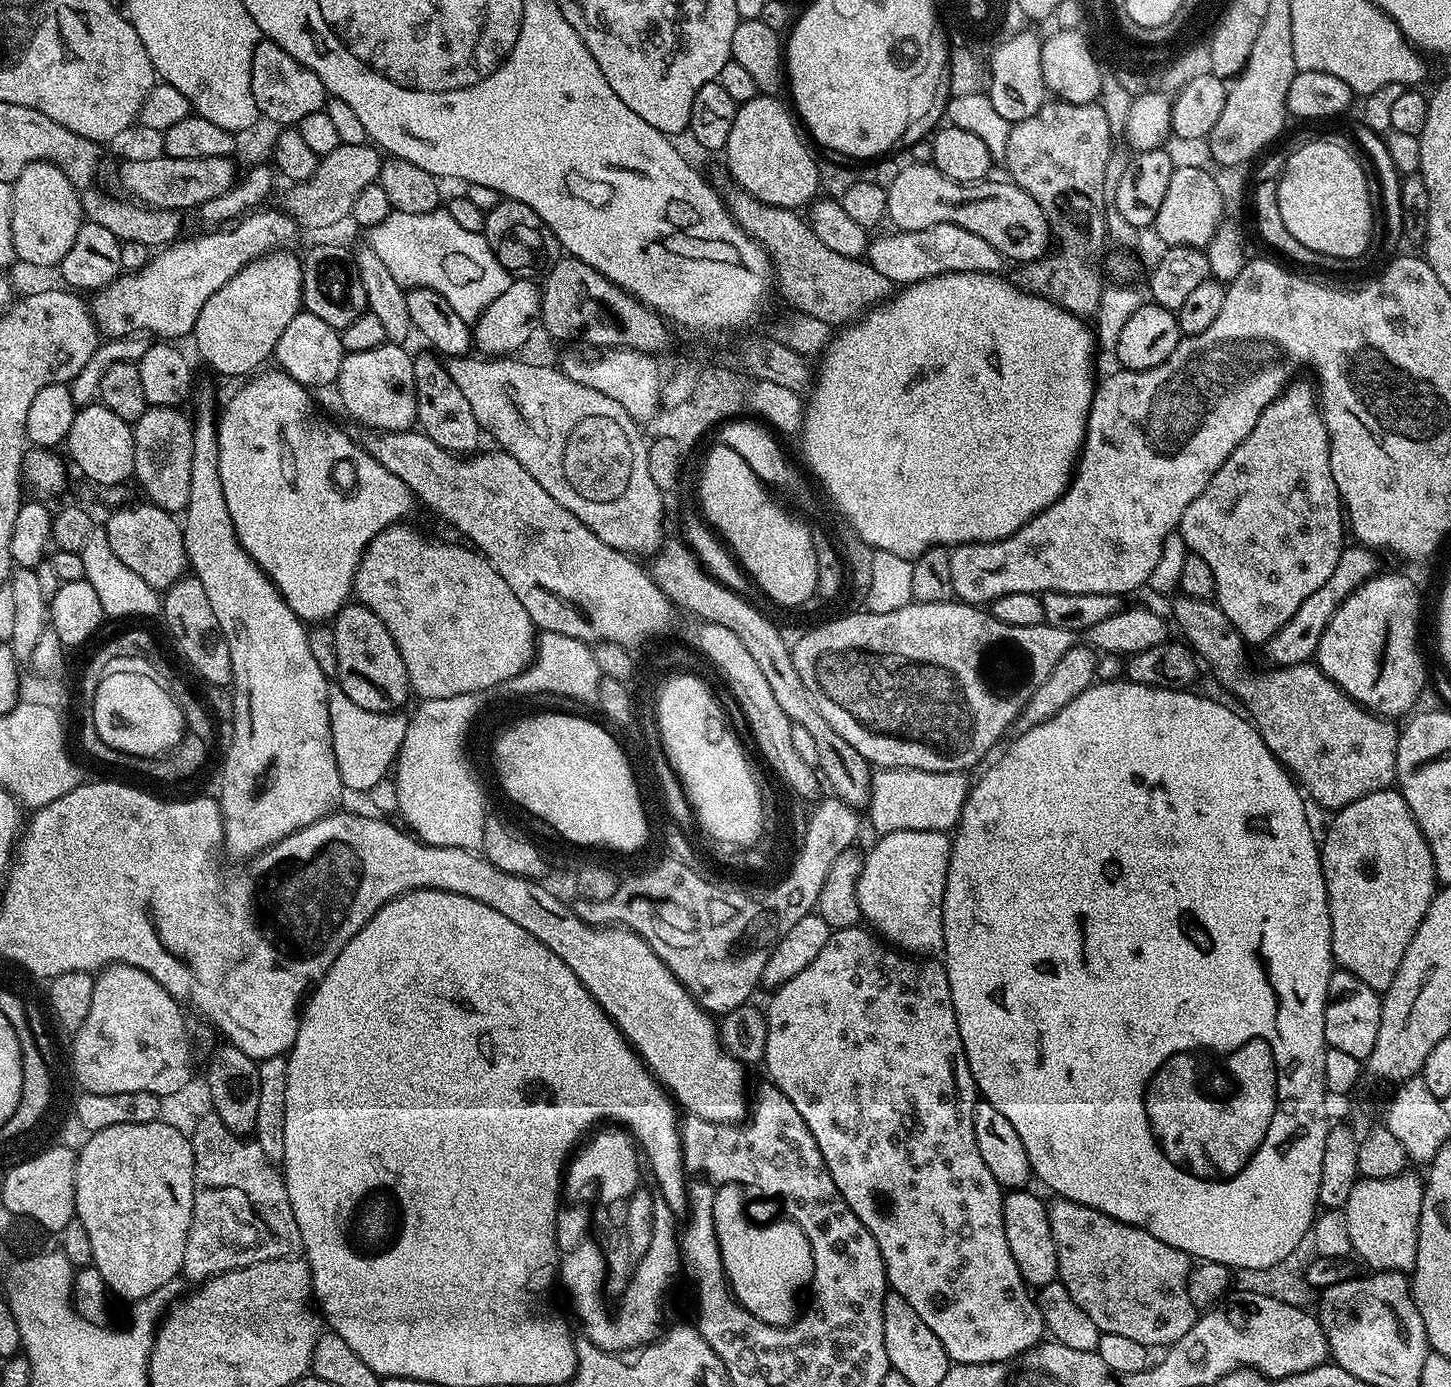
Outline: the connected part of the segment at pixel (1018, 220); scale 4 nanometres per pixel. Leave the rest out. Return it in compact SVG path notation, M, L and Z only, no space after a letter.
M905 163L900 169L898 178L894 178L892 185L887 188L887 219L893 220L896 223L893 225L901 232L917 232L939 224L962 226L978 234L978 238L986 238L986 242L990 242L990 246L994 246L994 250L998 250L1001 257L1008 259L1009 256L1010 259L1016 260L1015 262L1040 259L1049 251L1050 229L1048 220L1042 214L1038 202L1034 202L1034 198L1030 198L1030 194L1019 188L1017 184L1011 182L1003 184L1000 180L992 179L985 178L979 184L959 184L943 176L931 164Z

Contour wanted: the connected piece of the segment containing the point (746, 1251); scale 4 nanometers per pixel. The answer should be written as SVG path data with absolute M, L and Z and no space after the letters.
M723 1184L712 1196L712 1221L726 1283L735 1303L745 1312L782 1328L797 1319L796 1295L812 1283L814 1254L810 1250L810 1238L787 1218L779 1218L773 1224L751 1224L744 1213L744 1195L741 1185Z

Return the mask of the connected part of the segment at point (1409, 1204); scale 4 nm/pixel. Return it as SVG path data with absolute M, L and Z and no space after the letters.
M1411 1170L1398 1176L1357 1179L1350 1198L1342 1209L1344 1228L1352 1248L1376 1272L1411 1273L1416 1266L1418 1250L1418 1226L1422 1214L1424 1180Z

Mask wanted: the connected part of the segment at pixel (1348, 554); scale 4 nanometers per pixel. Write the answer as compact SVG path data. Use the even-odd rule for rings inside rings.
M1345 547L1344 553L1338 558L1338 566L1334 566L1334 574L1330 574L1330 578L1326 578L1326 582L1322 582L1322 586L1318 586L1318 590L1314 590L1314 594L1310 594L1310 598L1306 598L1306 602L1302 602L1302 606L1298 606L1298 610L1294 610L1294 618L1290 618L1290 622L1286 622L1286 626L1279 628L1275 636L1271 636L1266 641L1268 656L1272 659L1273 665L1285 668L1294 664L1309 663L1316 655L1318 642L1322 638L1330 618L1334 618L1334 614L1342 606L1342 602L1352 591L1377 575L1377 553L1371 548L1355 547Z

